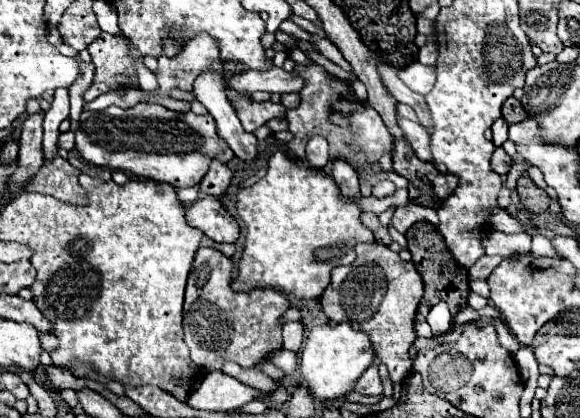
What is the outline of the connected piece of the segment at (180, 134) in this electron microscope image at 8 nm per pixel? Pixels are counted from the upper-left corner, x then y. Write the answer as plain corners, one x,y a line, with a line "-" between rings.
136,104
134,108
108,106
100,110
96,124
94,120
82,122
82,130
76,132
76,150
96,166
166,182
176,188
200,184
212,160
228,164
234,158
234,152
218,136
210,114
178,114
158,104

